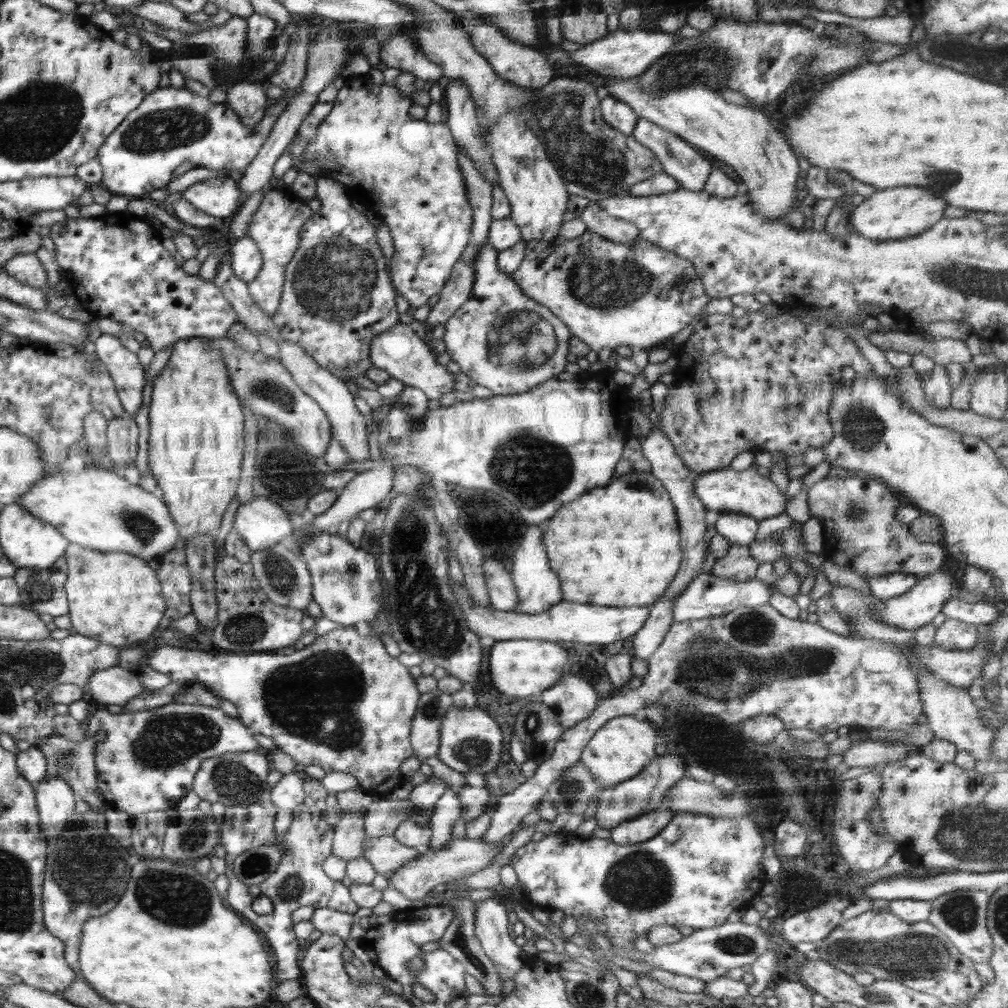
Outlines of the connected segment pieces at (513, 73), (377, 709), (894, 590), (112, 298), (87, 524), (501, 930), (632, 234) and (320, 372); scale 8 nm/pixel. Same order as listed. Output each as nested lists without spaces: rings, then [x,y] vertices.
[[[455,11],[454,13],[458,15],[458,23],[460,23],[460,27],[470,33],[470,43],[474,45],[474,48],[480,53],[480,55],[488,60],[490,66],[495,70],[496,74],[498,74],[498,78],[502,78],[504,82],[514,84],[517,88],[524,88],[524,90],[532,90],[532,92],[536,92],[536,90],[540,90],[544,84],[548,84],[550,80],[554,80],[554,78],[557,77],[554,67],[552,66],[553,64],[548,63],[546,56],[542,55],[542,53],[539,53],[524,44],[510,40],[508,34],[506,34],[504,30],[497,26],[483,23],[474,13],[458,13]]]
[[[355,626],[338,627],[324,635],[318,635],[311,644],[289,655],[265,651],[259,653],[236,654],[228,652],[227,654],[214,654],[212,651],[188,650],[181,645],[173,643],[173,645],[158,646],[158,648],[154,648],[154,651],[150,651],[146,656],[146,663],[142,666],[144,665],[150,666],[152,670],[156,670],[160,674],[169,675],[172,681],[185,685],[202,683],[206,689],[210,690],[217,697],[228,699],[232,704],[235,704],[239,719],[246,728],[250,729],[251,733],[269,736],[274,740],[276,749],[278,748],[284,754],[291,756],[296,763],[302,763],[305,766],[310,764],[314,764],[314,766],[319,765],[326,773],[345,772],[351,774],[358,779],[362,790],[381,796],[386,796],[390,791],[400,788],[408,781],[408,778],[400,772],[400,765],[406,758],[410,758],[413,755],[412,746],[410,746],[410,731],[412,730],[412,721],[417,712],[417,702],[421,693],[416,688],[416,678],[412,677],[408,672],[409,668],[400,663],[398,658],[388,654],[382,640],[376,635],[370,633],[366,635],[361,634],[360,630]]]
[[[890,573],[887,575],[862,575],[864,582],[868,582],[871,594],[876,598],[896,598],[906,594],[914,584],[920,580],[916,574]]]
[[[125,210],[106,212],[94,218],[65,217],[50,228],[48,236],[56,247],[56,263],[67,274],[66,279],[81,308],[86,310],[89,318],[111,318],[129,332],[142,332],[154,353],[190,337],[227,337],[230,328],[238,322],[237,312],[228,299],[212,281],[184,272],[176,257],[162,245],[160,232],[144,219],[144,216],[139,217]]]
[[[97,464],[88,465],[78,476],[60,470],[22,494],[16,503],[52,523],[70,543],[92,550],[122,551],[150,561],[159,560],[176,544],[181,544],[178,525],[158,492],[148,492],[139,484],[130,484],[115,470],[104,470]]]
[[[498,896],[476,903],[474,926],[476,938],[480,940],[483,952],[492,960],[502,982],[507,978],[515,980],[523,966],[523,950],[514,942],[512,926],[508,921],[508,910]]]
[[[590,201],[581,213],[580,219],[586,224],[588,231],[599,234],[622,246],[634,246],[634,242],[640,237],[638,226],[622,218],[608,216],[598,201]]]
[[[284,340],[278,343],[280,348],[279,361],[290,372],[294,382],[316,400],[316,403],[324,410],[324,413],[331,422],[331,431],[333,438],[336,438],[346,454],[350,456],[350,461],[354,464],[363,464],[370,457],[370,446],[368,445],[368,417],[362,416],[354,404],[354,396],[351,396],[346,381],[338,379],[336,376],[330,375],[328,370],[322,369],[316,365],[316,362],[306,355],[299,347],[293,343]]]

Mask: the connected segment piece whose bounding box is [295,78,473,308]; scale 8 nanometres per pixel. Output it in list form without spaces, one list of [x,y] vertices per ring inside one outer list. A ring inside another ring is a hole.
[[[356,78],[339,90],[332,110],[318,125],[314,141],[307,143],[308,147],[295,167],[299,170],[302,164],[312,160],[318,164],[315,176],[326,178],[342,174],[358,178],[354,184],[362,184],[370,202],[380,204],[388,218],[384,224],[388,224],[394,240],[394,253],[390,258],[393,285],[408,300],[409,306],[420,308],[444,288],[472,233],[472,208],[468,204],[464,176],[456,159],[457,146],[446,124],[430,125],[430,122],[410,118],[413,102],[402,96],[395,86],[378,85],[376,96],[380,98],[358,98],[360,84],[362,80]]]

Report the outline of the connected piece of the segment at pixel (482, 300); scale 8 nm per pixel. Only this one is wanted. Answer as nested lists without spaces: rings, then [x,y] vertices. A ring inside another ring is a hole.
[[[486,238],[486,244],[482,246],[478,260],[474,262],[476,274],[470,300],[466,300],[445,322],[446,333],[442,340],[446,346],[445,352],[450,354],[452,361],[460,365],[462,373],[478,385],[485,386],[493,395],[512,395],[534,389],[565,372],[573,335],[564,321],[556,317],[548,307],[526,296],[510,274],[500,272],[496,266],[497,260],[498,252],[492,248],[489,238]]]

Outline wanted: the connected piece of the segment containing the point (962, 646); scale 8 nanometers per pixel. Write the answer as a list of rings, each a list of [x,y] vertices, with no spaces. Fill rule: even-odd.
[[[947,619],[936,628],[934,644],[948,650],[968,650],[978,643],[975,626],[955,619]]]

